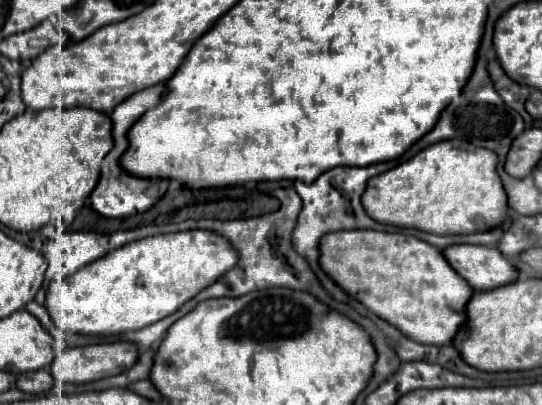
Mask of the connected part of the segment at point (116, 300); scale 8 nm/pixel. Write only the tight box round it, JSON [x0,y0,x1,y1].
[47,230,239,336]

